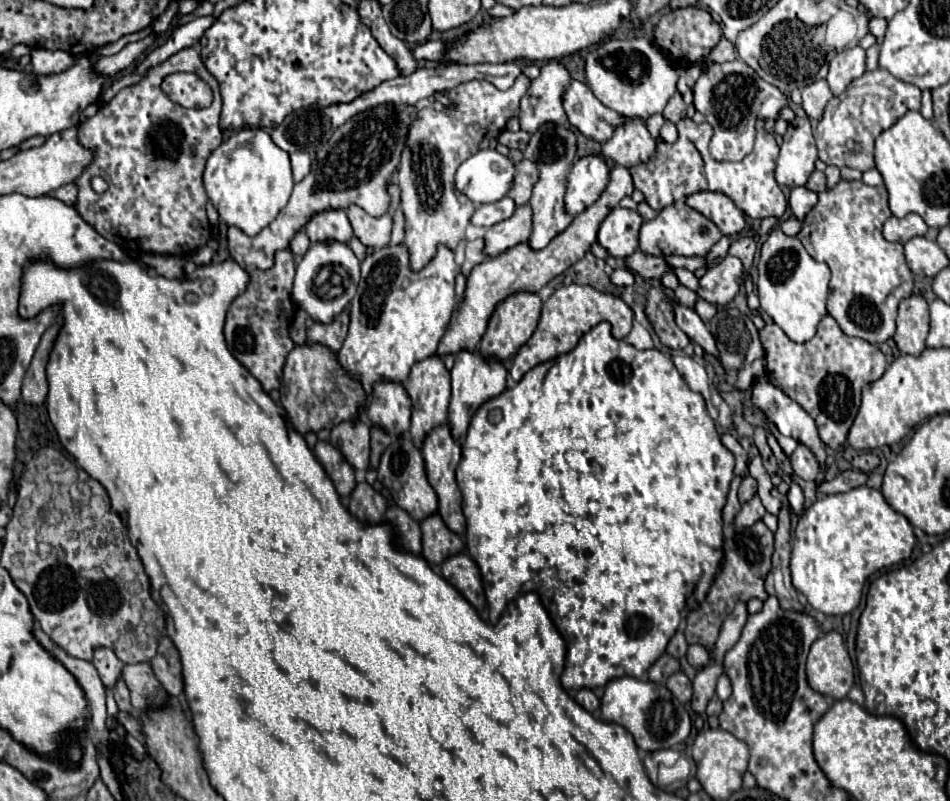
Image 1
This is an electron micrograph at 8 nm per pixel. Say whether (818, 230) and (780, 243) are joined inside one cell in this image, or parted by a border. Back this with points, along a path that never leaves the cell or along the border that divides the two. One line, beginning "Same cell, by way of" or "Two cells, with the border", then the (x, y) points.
Two cells, with the border (797, 237), (804, 245), (806, 252), (816, 262), (827, 264), (830, 269), (831, 278), (829, 281), (827, 312)

